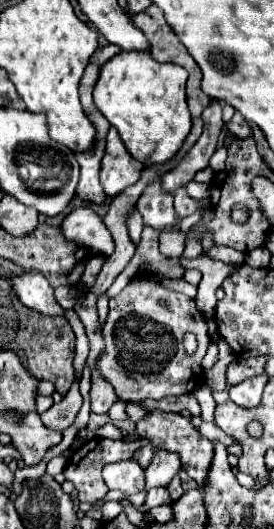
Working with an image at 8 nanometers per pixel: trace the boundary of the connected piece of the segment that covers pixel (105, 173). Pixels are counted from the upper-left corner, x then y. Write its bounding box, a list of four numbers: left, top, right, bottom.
[101,129,143,197]

